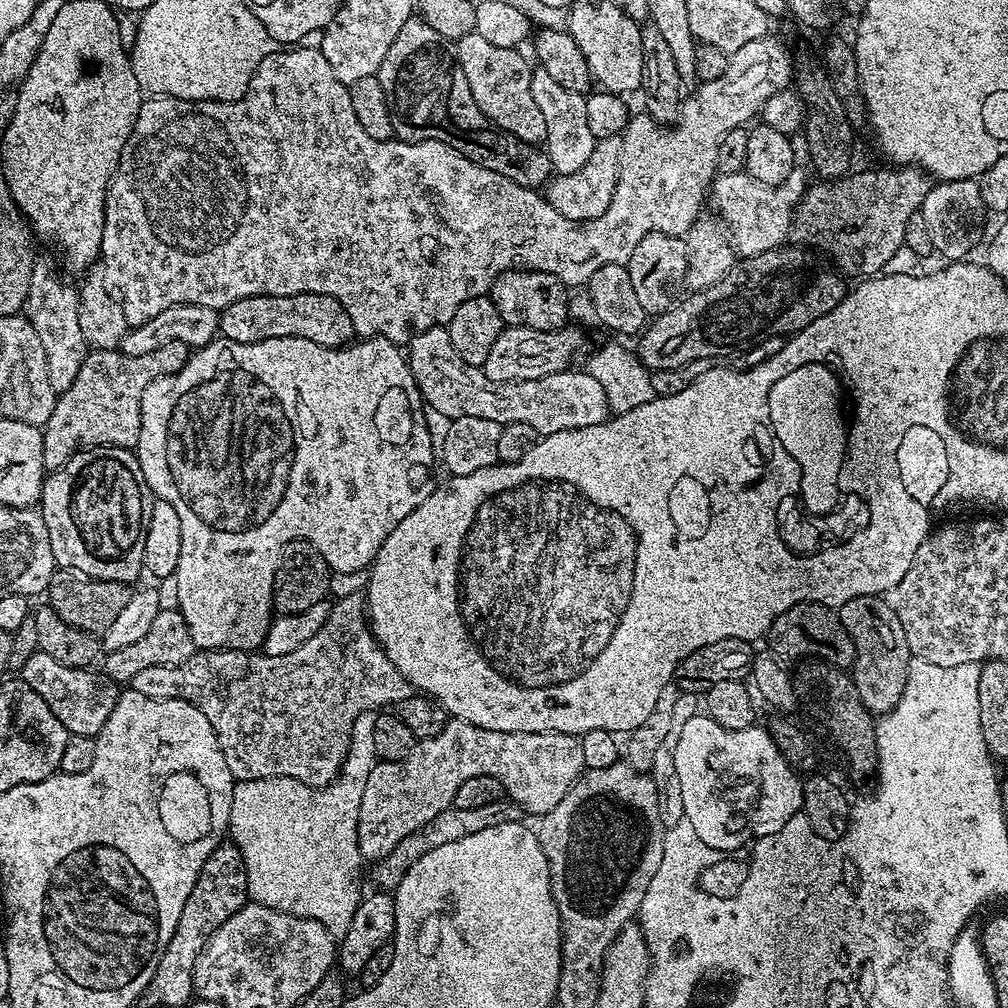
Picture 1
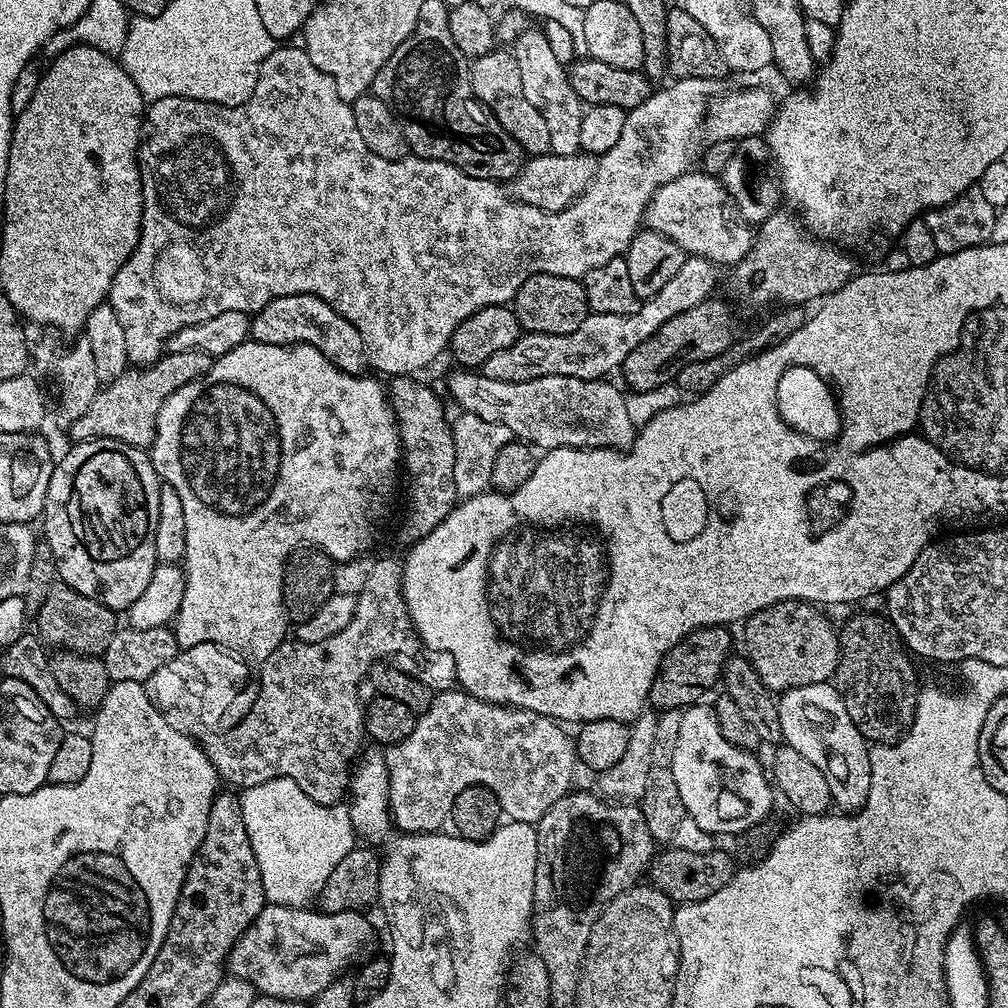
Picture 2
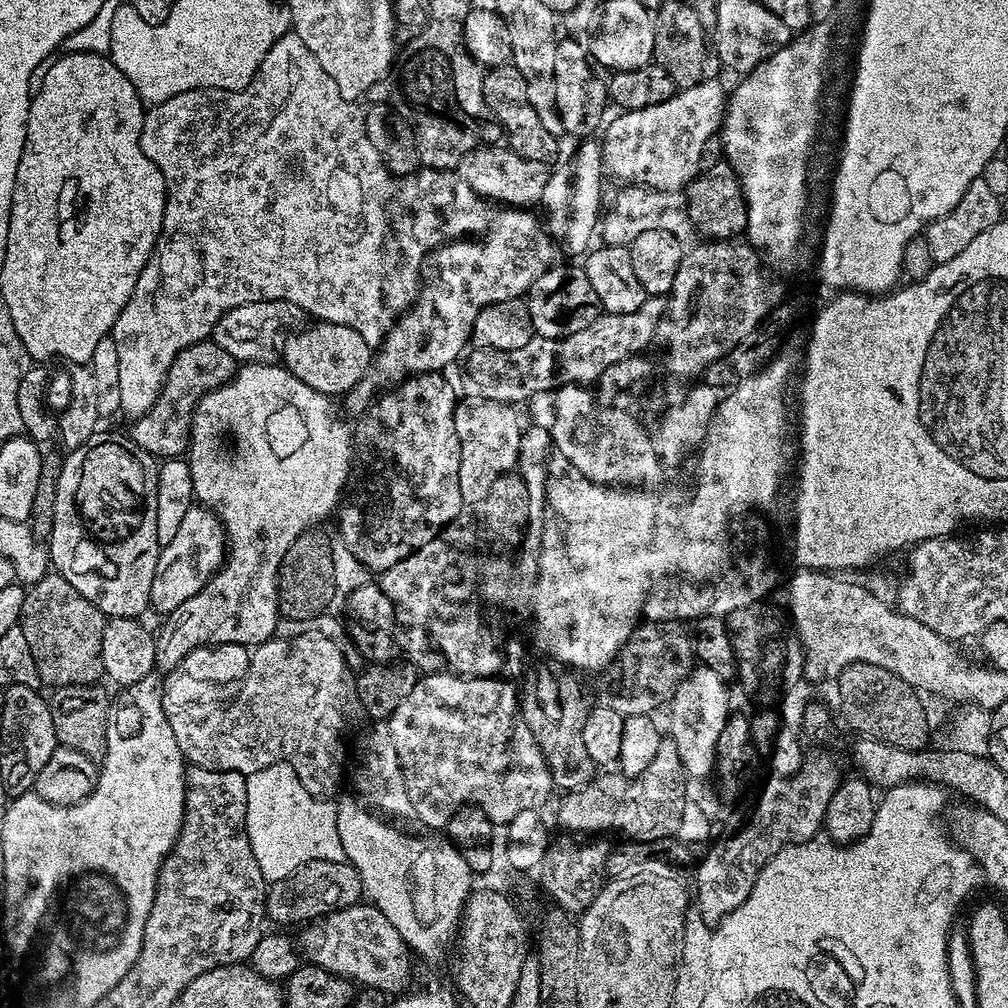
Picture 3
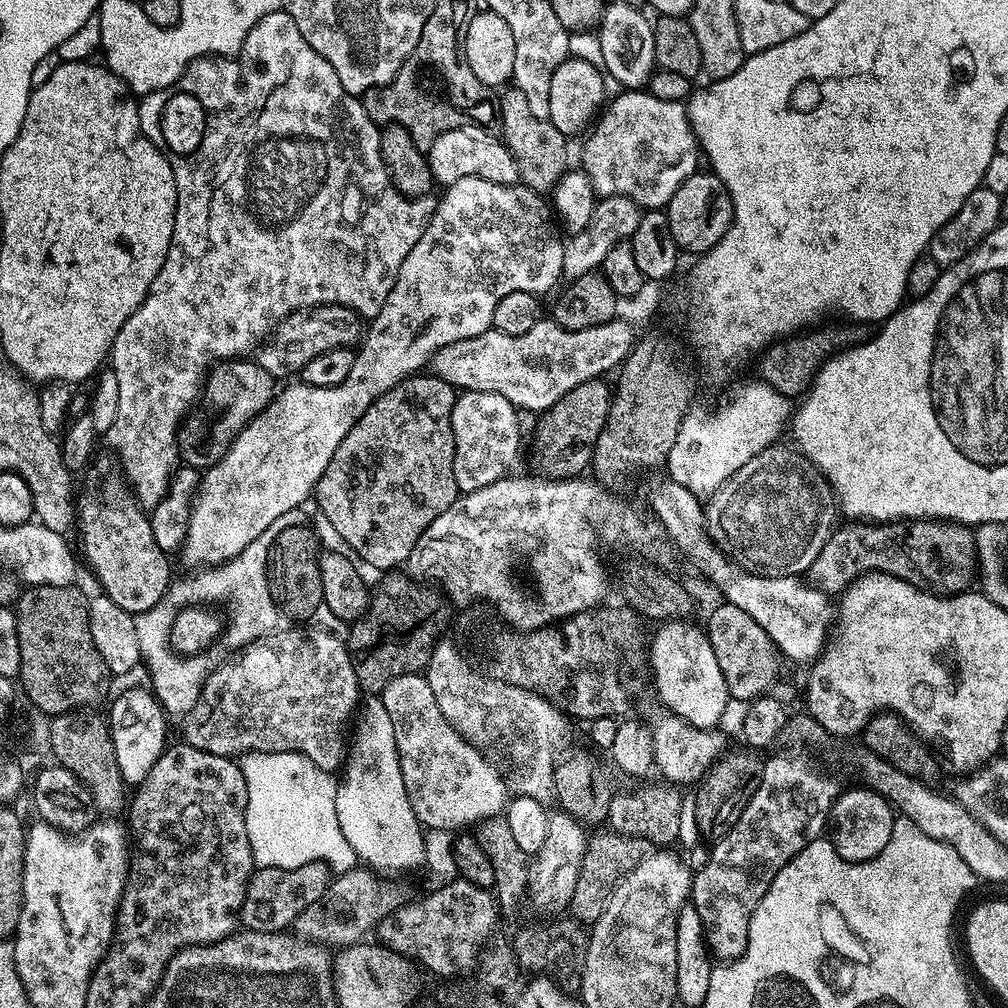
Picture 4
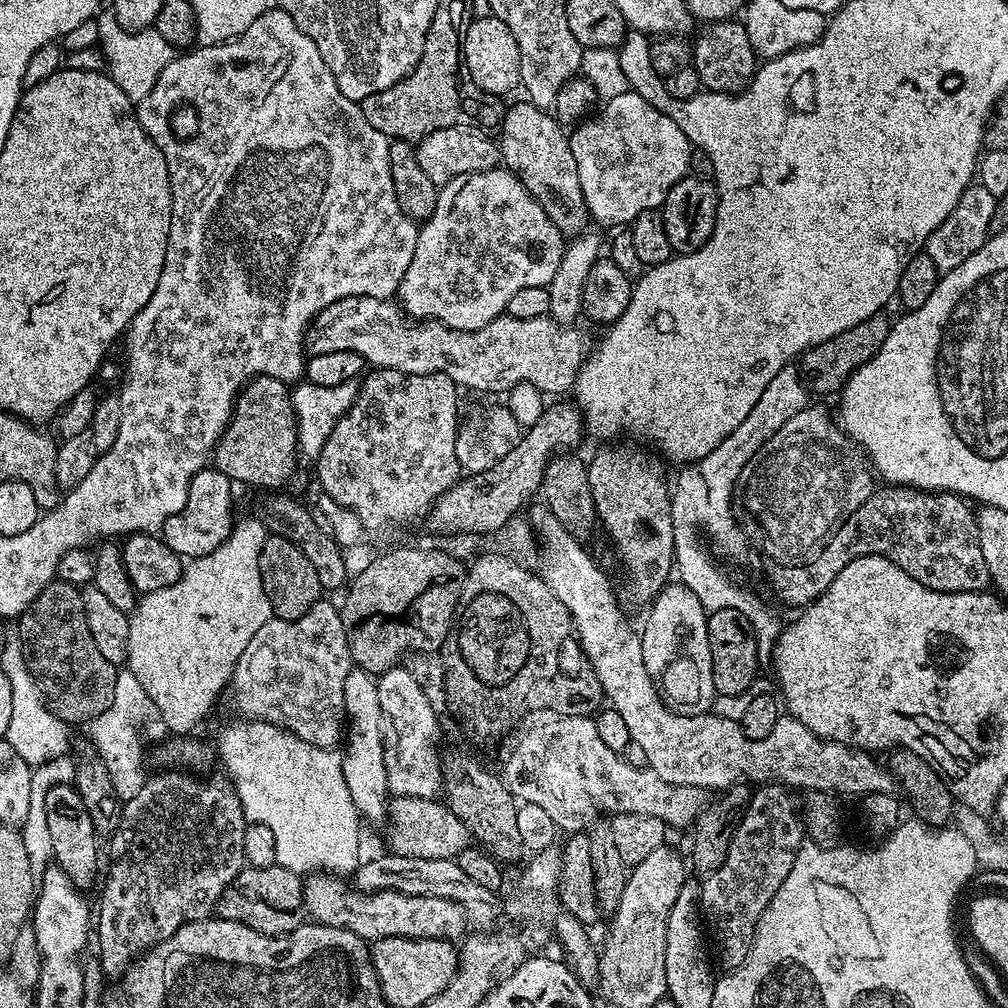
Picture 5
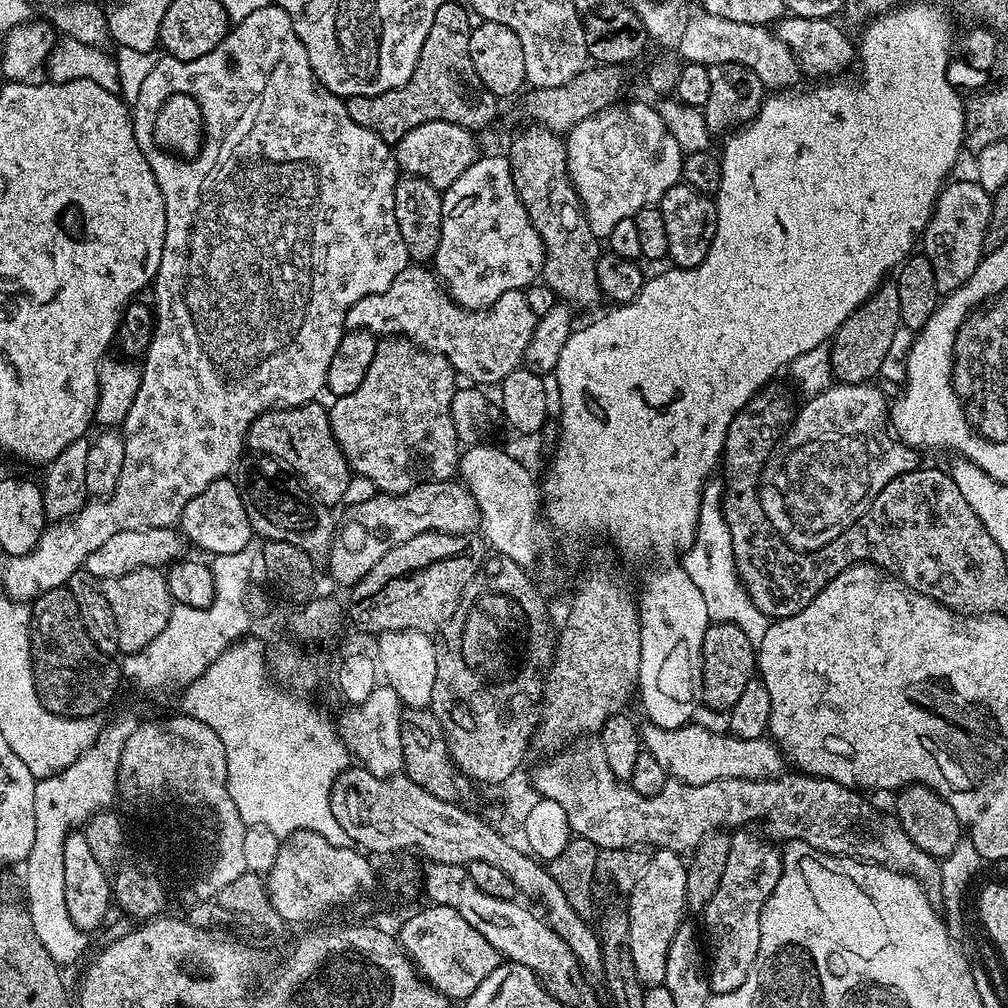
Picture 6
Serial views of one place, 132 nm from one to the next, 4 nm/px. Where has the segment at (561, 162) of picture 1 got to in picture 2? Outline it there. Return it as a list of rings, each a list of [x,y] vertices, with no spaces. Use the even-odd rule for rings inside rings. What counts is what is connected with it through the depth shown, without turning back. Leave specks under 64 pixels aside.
[[[528,26],[515,39],[510,48],[512,57],[518,62],[518,70],[522,70],[522,91],[526,98],[546,118],[546,127],[550,133],[550,152],[554,154],[574,154],[581,151],[581,125],[585,105],[572,89],[566,65],[558,62],[557,56],[550,50],[550,42],[543,27]]]

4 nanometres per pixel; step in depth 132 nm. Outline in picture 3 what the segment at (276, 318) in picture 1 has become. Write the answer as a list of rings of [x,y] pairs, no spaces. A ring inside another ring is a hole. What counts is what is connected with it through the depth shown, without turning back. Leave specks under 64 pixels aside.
[[[316,322],[313,325],[313,328],[304,326],[283,337],[283,367],[287,368],[290,374],[294,374],[294,378],[306,382],[306,386],[318,390],[323,396],[343,398],[369,373],[374,359],[373,345],[368,344],[366,338],[358,334],[358,330],[350,330],[350,326],[323,322]]]

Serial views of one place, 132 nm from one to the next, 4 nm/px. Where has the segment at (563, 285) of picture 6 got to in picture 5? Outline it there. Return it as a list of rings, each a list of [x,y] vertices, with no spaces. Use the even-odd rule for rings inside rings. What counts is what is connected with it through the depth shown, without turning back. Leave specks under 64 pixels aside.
[[[531,102],[523,103],[510,105],[498,124],[503,167],[513,172],[522,186],[530,190],[542,210],[546,210],[546,218],[558,226],[562,235],[575,238],[589,227],[590,217],[582,194],[582,182],[578,182],[578,162],[574,162],[574,150],[570,150],[569,133],[551,111]]]

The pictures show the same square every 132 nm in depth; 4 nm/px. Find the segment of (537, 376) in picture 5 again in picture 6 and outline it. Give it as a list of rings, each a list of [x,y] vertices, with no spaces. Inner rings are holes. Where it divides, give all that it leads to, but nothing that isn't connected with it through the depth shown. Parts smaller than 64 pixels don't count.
[[[409,264],[386,290],[365,296],[350,306],[344,326],[354,332],[371,332],[377,338],[411,340],[421,348],[446,357],[454,371],[468,379],[465,381],[476,386],[496,386],[521,367],[537,319],[521,289],[506,290],[506,294],[488,308],[469,310],[452,301],[431,269]]]

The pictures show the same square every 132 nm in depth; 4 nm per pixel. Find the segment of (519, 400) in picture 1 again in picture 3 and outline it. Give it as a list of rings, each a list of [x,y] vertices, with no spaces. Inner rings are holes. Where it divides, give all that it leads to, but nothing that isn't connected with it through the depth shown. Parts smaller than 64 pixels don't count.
[[[563,384],[561,388],[534,394],[526,408],[532,415],[531,423],[546,430],[554,446],[558,446],[572,465],[596,484],[652,490],[663,478],[666,468],[654,450],[649,429],[644,429],[631,416],[631,411],[601,402],[591,387]]]

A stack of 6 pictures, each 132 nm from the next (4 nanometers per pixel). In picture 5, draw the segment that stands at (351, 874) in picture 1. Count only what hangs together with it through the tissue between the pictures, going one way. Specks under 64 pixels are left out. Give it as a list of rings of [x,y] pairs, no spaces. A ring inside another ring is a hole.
[[[236,718],[233,724],[228,724],[220,732],[220,760],[224,763],[223,771],[236,788],[238,798],[242,802],[244,817],[248,819],[249,825],[256,826],[261,824],[266,831],[272,835],[272,852],[276,855],[275,863],[286,870],[294,871],[299,874],[312,874],[317,870],[323,870],[329,874],[348,874],[355,873],[361,863],[360,856],[360,824],[361,817],[358,815],[354,802],[350,798],[350,790],[346,786],[346,778],[342,774],[340,765],[342,756],[339,751],[331,748],[319,748],[310,742],[302,742],[293,732],[287,732],[285,728],[279,728],[277,724],[268,724],[264,720],[249,720],[247,718]]]

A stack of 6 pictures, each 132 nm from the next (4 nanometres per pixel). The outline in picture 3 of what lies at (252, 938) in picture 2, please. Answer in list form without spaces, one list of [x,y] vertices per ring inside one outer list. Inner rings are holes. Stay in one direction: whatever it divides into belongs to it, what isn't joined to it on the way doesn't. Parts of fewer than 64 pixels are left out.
[[[359,902],[345,908],[336,908],[324,916],[316,926],[316,933],[308,944],[309,950],[312,951],[311,963],[315,967],[325,968],[335,976],[342,976],[365,988],[377,988],[387,994],[400,994],[409,987],[407,984],[412,980],[414,953],[402,938],[402,934],[394,930],[390,918],[386,918],[386,914],[382,914],[382,910],[378,910],[371,902]]]

